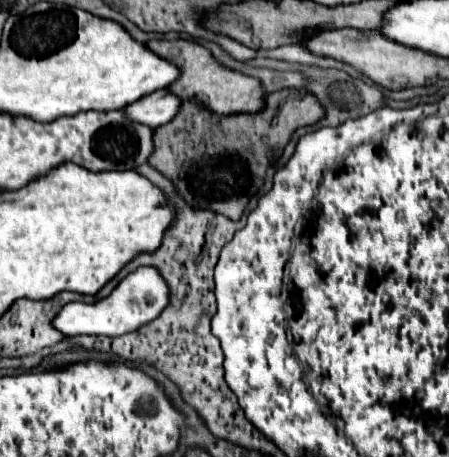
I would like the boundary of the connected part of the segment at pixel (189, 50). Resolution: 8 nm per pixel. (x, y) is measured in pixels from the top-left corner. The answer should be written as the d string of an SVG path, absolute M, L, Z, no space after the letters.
M150 40L146 44L152 52L156 52L158 56L174 62L182 74L180 78L168 88L170 92L174 92L176 96L180 96L182 100L192 100L194 92L196 92L196 100L202 102L204 106L208 106L210 110L214 110L216 114L236 114L236 112L256 112L256 110L264 110L264 98L268 96L262 88L262 82L254 76L246 76L242 72L230 70L226 66L222 66L208 48L194 44L190 40Z

